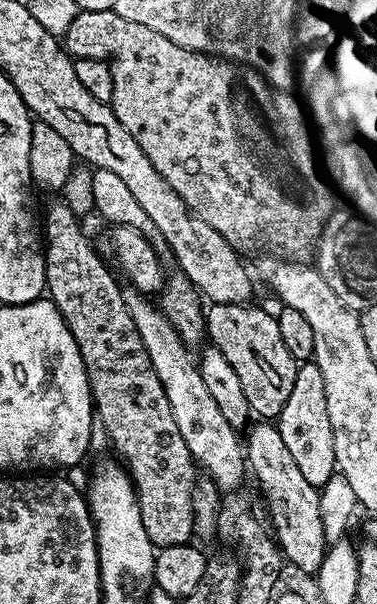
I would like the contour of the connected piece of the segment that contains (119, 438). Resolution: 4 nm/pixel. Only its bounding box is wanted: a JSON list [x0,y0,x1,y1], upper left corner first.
[42,201,198,549]

